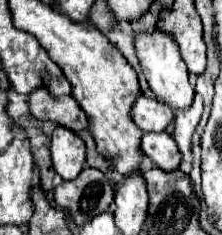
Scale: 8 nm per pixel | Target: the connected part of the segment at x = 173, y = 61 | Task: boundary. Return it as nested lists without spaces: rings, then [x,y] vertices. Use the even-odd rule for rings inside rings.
[[[154,29],[150,33],[140,31],[140,33],[134,33],[134,49],[136,49],[142,71],[148,79],[154,95],[160,101],[172,105],[174,111],[190,107],[190,101],[194,97],[194,87],[188,81],[188,69],[186,69],[186,63],[182,61],[180,53],[178,53],[178,45],[174,43],[174,37],[170,33],[160,31],[160,29]]]

